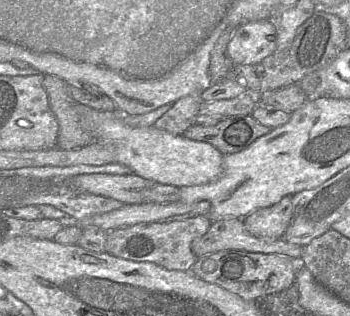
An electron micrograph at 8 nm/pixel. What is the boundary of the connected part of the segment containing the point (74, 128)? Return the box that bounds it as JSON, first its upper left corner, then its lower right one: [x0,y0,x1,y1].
[43,75,94,150]

